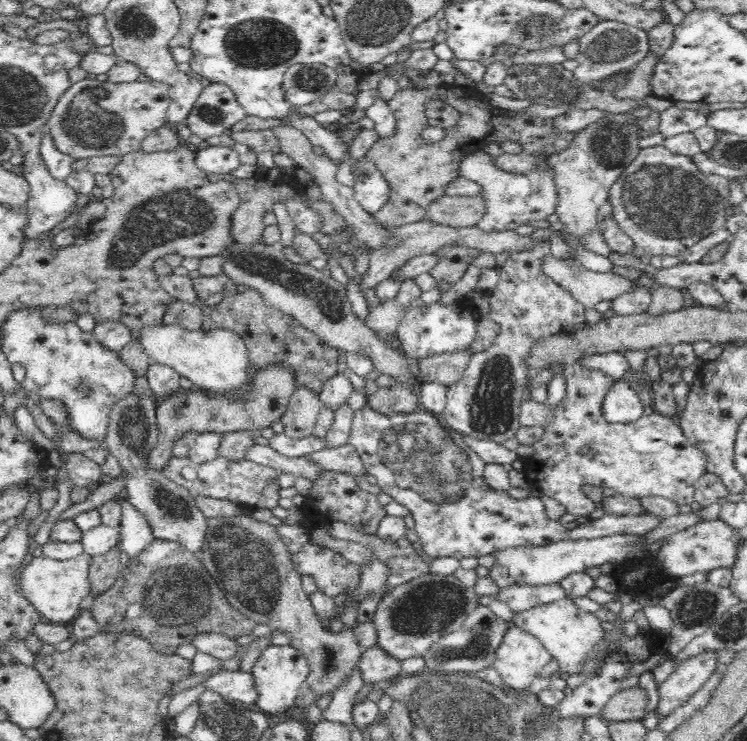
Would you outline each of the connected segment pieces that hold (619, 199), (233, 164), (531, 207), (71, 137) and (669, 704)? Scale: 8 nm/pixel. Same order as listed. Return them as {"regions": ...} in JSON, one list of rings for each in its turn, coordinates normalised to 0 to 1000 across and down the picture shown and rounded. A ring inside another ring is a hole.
{"regions":[[[[888,196],[859,200],[855,211],[837,228],[817,252],[814,273],[819,275],[819,296],[825,306],[849,325],[849,345],[914,344],[924,331],[940,320],[971,306],[971,267],[948,246],[942,235],[924,211],[901,208]]],[[[272,197],[262,201],[260,223],[274,235],[304,236],[324,224],[319,205],[303,197]]],[[[647,202],[620,212],[614,224],[614,238],[636,246],[641,251],[641,263],[649,278],[648,291],[639,305],[649,313],[659,310],[691,310],[704,300],[730,298],[742,289],[747,273],[740,211],[738,208],[715,209],[724,223],[701,235],[688,235],[659,221],[659,209]]],[[[112,105],[91,117],[63,167],[74,197],[100,216],[123,211],[161,211],[187,202],[198,179],[224,170],[228,116],[220,111],[134,111]]],[[[960,879],[938,880],[908,893],[904,906],[881,928],[884,945],[877,957],[881,973],[900,964],[938,931],[960,896]]]]}

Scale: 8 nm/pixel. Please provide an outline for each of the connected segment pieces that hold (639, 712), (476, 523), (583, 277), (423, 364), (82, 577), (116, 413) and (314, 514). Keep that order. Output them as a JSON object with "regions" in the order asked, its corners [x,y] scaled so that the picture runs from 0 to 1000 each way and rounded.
{"regions":[[[[857,926],[831,930],[817,942],[803,966],[814,974],[857,973],[865,964],[867,937]]],[[[491,545],[474,556],[465,596],[478,605],[490,634],[503,644],[503,657],[549,688],[566,745],[581,754],[605,750],[616,757],[631,750],[641,753],[661,748],[664,742],[672,742],[675,738],[723,737],[756,729],[795,729],[827,721],[861,722],[886,704],[885,699],[871,694],[833,696],[809,692],[805,699],[790,699],[787,704],[774,707],[771,713],[763,715],[758,713],[758,706],[752,707],[747,700],[738,702],[731,695],[728,677],[723,672],[707,671],[691,675],[680,664],[661,661],[645,641],[652,626],[635,607],[618,601],[616,584],[600,579],[589,563],[576,555],[511,559]]],[[[734,345],[728,348],[727,366],[736,375],[740,375],[751,387],[755,387],[758,391],[764,394],[764,398],[774,406],[776,410],[784,416],[782,418],[782,425],[784,426],[784,436],[793,439],[803,432],[810,430],[810,425],[803,424],[795,418],[795,410],[799,408],[806,408],[809,405],[822,405],[833,397],[849,394],[861,389],[857,383],[853,383],[851,379],[841,378],[835,372],[817,367],[795,367],[786,363],[786,358],[779,358],[766,348],[747,348],[744,345]]],[[[632,474],[594,475],[562,484],[560,489],[562,514],[589,517],[596,522],[613,516],[621,499],[625,499],[631,478]]],[[[115,746],[91,756],[75,756],[60,749],[46,752],[27,775],[27,792],[32,807],[66,841],[87,842],[98,838],[110,826],[107,815],[120,803],[119,767],[124,753]]],[[[177,529],[163,543],[158,543],[147,559],[141,599],[161,625],[167,645],[166,667],[177,682],[195,695],[203,709],[205,722],[210,727],[232,729],[246,744],[268,750],[276,721],[281,718],[278,699],[262,684],[262,673],[256,661],[246,659],[242,650],[225,645],[221,634],[203,630],[203,625],[197,621],[212,594],[210,540],[207,534],[185,537]]],[[[428,636],[415,653],[418,659],[412,661],[408,677],[402,683],[399,699],[387,694],[386,699],[378,702],[378,707],[416,713],[436,704],[461,704],[485,721],[503,722],[510,702],[518,695],[515,683],[503,673],[505,667],[482,660],[478,646],[470,640],[450,636]]]]}

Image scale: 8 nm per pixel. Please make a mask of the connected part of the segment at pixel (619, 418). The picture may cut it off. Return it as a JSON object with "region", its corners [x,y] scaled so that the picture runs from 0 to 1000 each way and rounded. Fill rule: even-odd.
{"region":[[[835,510],[822,514],[805,543],[806,561],[817,571],[850,568],[863,555],[853,528]]]}

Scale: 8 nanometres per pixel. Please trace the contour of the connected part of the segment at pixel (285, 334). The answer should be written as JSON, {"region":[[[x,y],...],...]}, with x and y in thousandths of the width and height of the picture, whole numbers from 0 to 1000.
{"region":[[[331,387],[327,394],[300,399],[289,413],[270,413],[273,447],[303,444],[321,452],[332,474],[332,502],[340,505],[360,495],[375,495],[392,505],[395,521],[408,521],[426,532],[431,520],[456,499],[454,471],[444,470],[416,445],[402,437],[396,428],[356,410],[351,395]]]}

